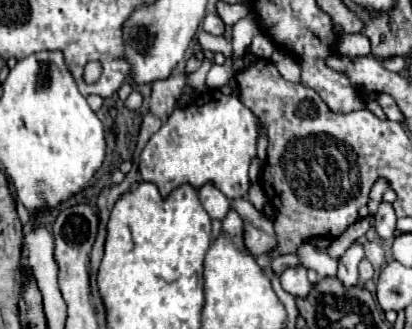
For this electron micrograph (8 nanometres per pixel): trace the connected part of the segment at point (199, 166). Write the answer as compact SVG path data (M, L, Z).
M205 90L191 104L175 108L159 132L149 138L141 152L141 176L147 182L155 182L163 196L181 184L199 188L213 180L229 200L243 198L249 190L247 172L257 156L259 130L259 118L235 94L227 96L221 90Z

